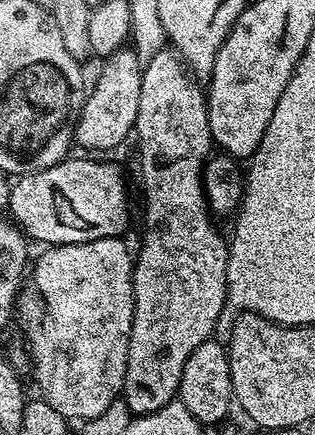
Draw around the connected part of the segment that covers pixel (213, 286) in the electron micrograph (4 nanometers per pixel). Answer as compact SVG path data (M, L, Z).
M165 47L158 51L149 62L142 65L142 95L138 98L138 119L134 130L134 142L140 148L140 181L144 184L144 238L140 241L140 250L135 250L132 266L132 294L134 295L134 319L130 331L130 347L126 363L126 379L122 394L122 405L129 409L129 414L139 415L153 413L158 407L166 407L166 403L177 400L180 392L180 376L186 365L187 357L199 344L211 338L217 332L218 319L226 311L228 300L228 284L226 283L226 263L228 262L228 241L212 226L213 214L208 207L208 198L204 195L204 162L208 160L214 149L210 135L210 119L208 118L208 103L206 93L198 86L197 78L193 77L188 66L181 61L180 56L171 48Z

